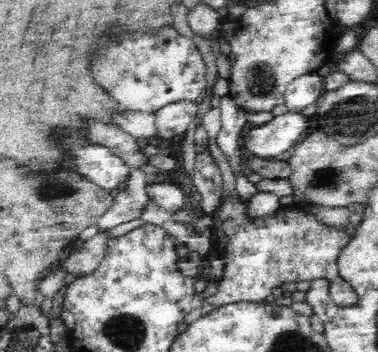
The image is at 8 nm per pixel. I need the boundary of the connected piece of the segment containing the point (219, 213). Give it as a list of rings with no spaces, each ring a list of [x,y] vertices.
[[[235,189],[228,195],[221,195],[218,207],[212,215],[214,227],[214,254],[224,261],[224,275],[217,281],[218,292],[206,297],[203,304],[217,307],[231,303],[261,302],[265,300],[274,287],[285,282],[314,281],[328,279],[330,295],[336,305],[348,307],[354,305],[358,298],[354,289],[340,276],[336,259],[338,253],[348,245],[350,235],[344,227],[332,227],[321,223],[308,211],[295,205],[281,207],[272,215],[254,219],[248,215],[249,202],[242,199]]]

